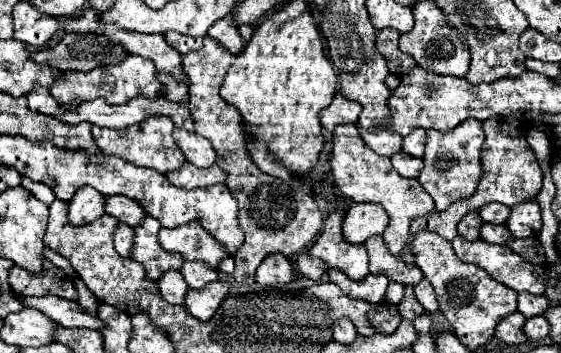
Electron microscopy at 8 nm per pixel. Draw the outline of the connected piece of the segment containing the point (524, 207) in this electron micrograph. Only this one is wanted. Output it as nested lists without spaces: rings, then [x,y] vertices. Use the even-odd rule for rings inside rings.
[[[535,198],[525,200],[513,206],[509,220],[505,222],[507,228],[515,234],[515,238],[533,238],[539,236],[541,230],[541,206]]]

